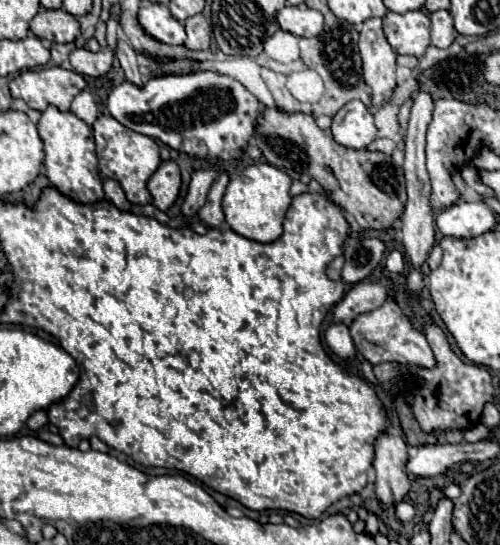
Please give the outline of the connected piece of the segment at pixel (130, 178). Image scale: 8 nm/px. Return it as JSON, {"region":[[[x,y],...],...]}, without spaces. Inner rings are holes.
{"region":[[[102,114],[94,122],[94,140],[96,140],[96,154],[100,162],[100,172],[106,178],[114,178],[122,184],[126,198],[132,204],[148,204],[150,202],[150,192],[146,188],[148,178],[154,174],[154,170],[160,166],[160,146],[156,144],[154,138],[138,134],[134,130],[128,130],[122,126],[118,120],[114,120],[108,114]]]}

